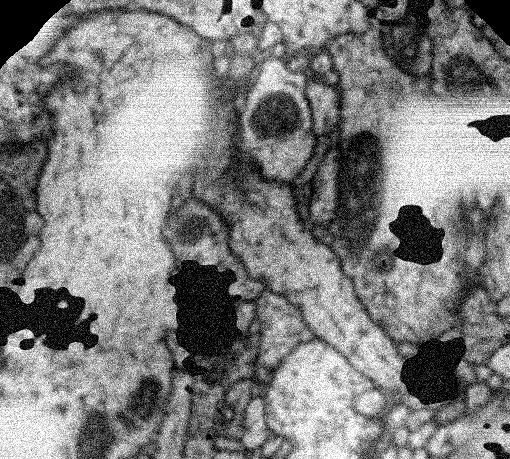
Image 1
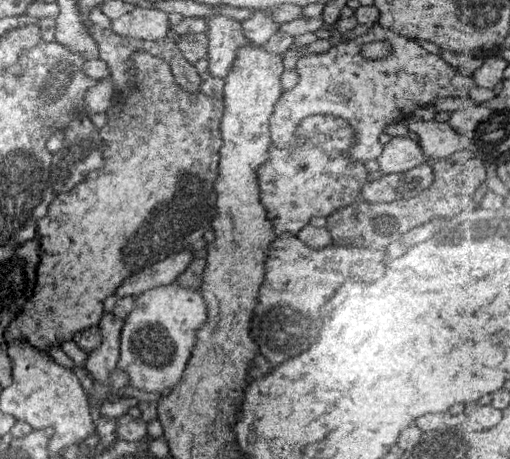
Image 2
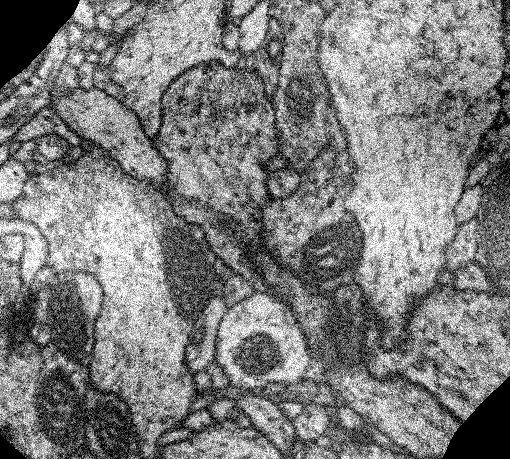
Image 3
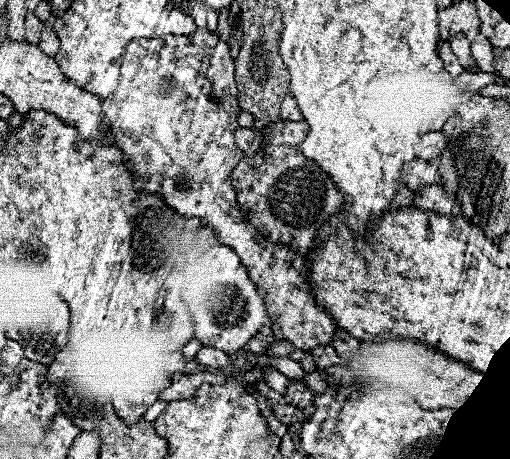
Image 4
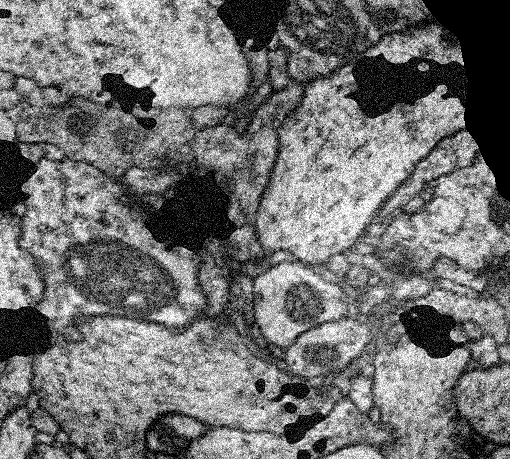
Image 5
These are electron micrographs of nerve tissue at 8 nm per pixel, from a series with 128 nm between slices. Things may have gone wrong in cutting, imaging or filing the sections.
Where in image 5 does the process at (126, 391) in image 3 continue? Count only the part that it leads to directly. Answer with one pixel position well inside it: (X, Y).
(103, 391)

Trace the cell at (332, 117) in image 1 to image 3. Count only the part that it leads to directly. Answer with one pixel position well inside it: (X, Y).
(267, 416)

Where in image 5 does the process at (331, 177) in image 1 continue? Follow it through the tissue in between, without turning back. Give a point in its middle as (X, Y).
(330, 345)

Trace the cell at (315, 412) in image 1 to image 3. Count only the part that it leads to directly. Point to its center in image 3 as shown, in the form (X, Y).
(185, 25)

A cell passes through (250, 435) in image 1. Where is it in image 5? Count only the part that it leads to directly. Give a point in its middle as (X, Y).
(3, 130)

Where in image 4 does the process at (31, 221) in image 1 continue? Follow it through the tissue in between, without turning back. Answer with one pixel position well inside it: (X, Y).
(431, 145)

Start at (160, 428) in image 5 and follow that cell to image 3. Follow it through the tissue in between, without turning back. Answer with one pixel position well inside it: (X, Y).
(73, 304)

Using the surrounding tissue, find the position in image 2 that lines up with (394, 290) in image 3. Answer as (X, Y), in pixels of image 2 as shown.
(302, 417)

